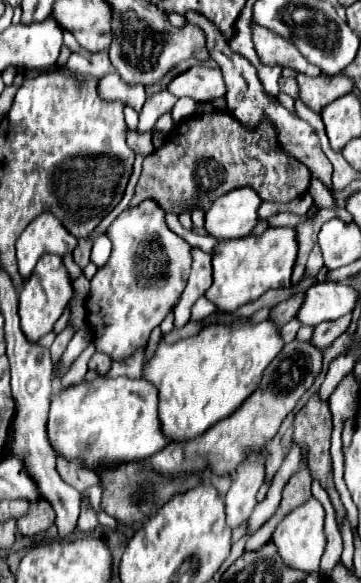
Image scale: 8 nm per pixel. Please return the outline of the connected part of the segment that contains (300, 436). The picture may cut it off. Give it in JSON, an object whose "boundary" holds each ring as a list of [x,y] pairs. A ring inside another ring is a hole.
{"boundary":[[[315,394],[307,404],[305,408],[295,416],[295,442],[297,444],[305,444],[309,448],[309,470],[311,470],[311,476],[315,480],[319,480],[321,488],[327,490],[329,494],[329,500],[337,512],[337,526],[341,530],[343,526],[343,518],[345,518],[345,508],[339,500],[339,492],[335,490],[335,484],[333,484],[333,468],[331,468],[331,456],[329,456],[329,440],[331,440],[331,412],[329,412],[329,404],[327,402],[321,402],[319,396]]]}

